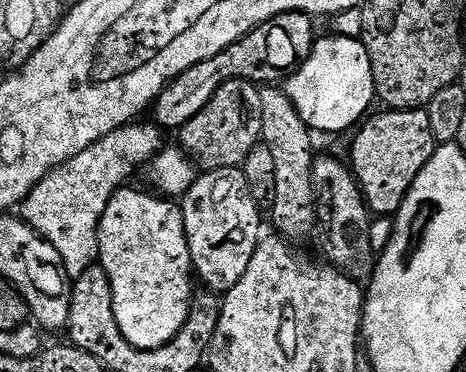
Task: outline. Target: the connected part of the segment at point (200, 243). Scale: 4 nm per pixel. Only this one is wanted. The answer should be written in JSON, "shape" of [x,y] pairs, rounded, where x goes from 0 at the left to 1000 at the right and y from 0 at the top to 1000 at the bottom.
{"shape":[[[459,452],[440,457],[416,481],[386,540],[393,575],[393,597],[399,602],[399,640],[408,667],[412,699],[412,728],[421,750],[442,763],[446,782],[457,790],[481,790],[494,785],[521,747],[530,715],[552,669],[552,648],[562,642],[560,570],[552,538],[530,511],[530,478],[519,468],[515,452]]]}

